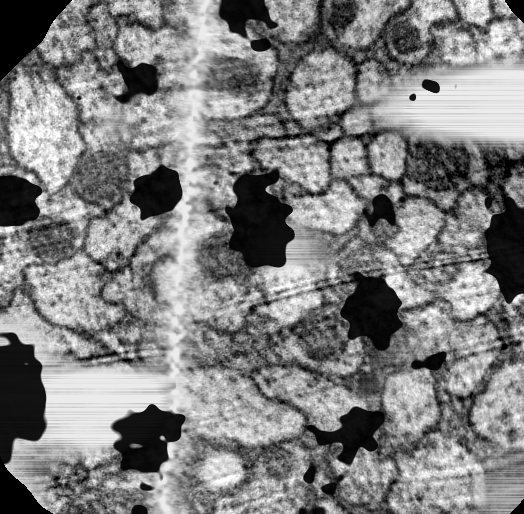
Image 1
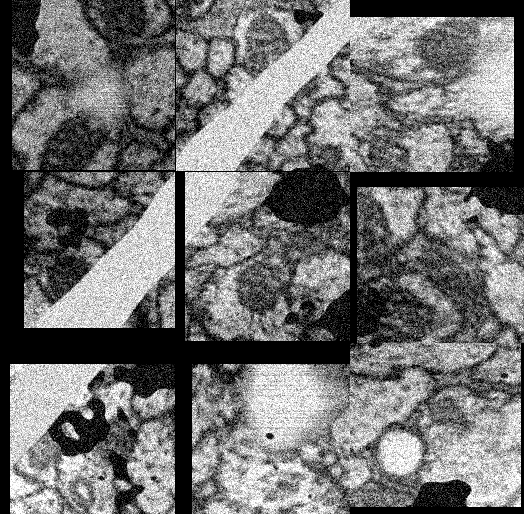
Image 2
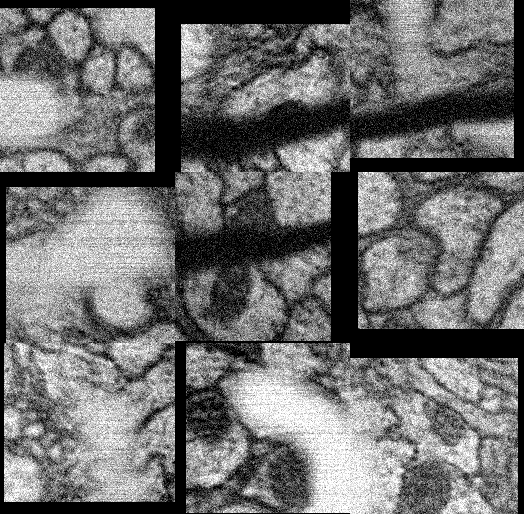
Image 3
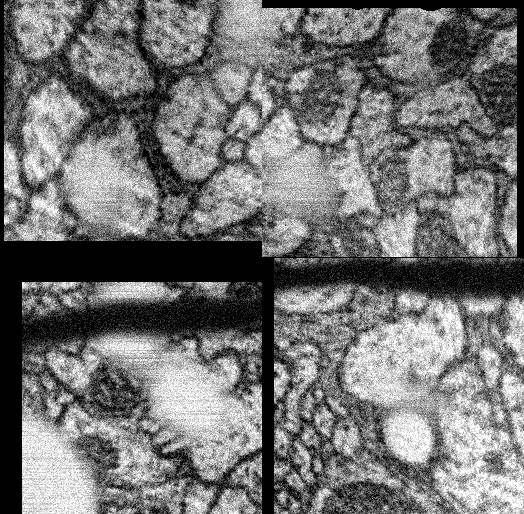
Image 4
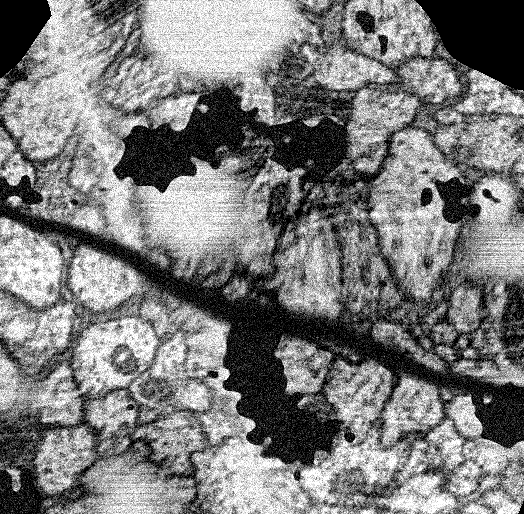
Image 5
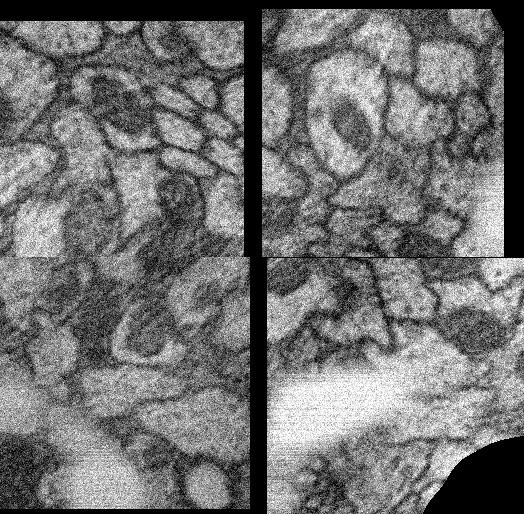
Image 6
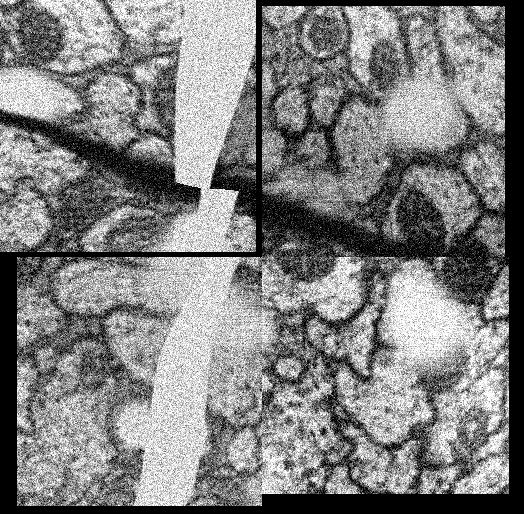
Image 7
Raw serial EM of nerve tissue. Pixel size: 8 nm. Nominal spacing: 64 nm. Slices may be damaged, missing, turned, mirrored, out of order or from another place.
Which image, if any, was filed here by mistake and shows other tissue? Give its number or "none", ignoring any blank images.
none

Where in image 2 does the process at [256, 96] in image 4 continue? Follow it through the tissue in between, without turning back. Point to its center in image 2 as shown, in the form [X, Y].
[221, 53]

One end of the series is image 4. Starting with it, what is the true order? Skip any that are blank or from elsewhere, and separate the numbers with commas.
4, 5, 6, 3, 1, 7, 2

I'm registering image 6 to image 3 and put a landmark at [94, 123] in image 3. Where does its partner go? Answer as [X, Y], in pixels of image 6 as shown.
[138, 62]

